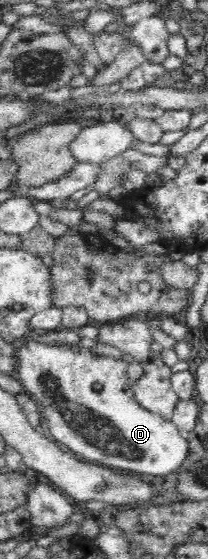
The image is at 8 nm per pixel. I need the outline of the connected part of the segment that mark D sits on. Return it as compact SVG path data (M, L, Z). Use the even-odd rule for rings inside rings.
M28 341L16 350L17 356L20 358L20 379L24 385L24 392L29 394L36 402L37 408L40 411L40 416L47 420L47 426L50 428L50 433L54 435L55 442L61 442L72 451L83 456L85 461L100 463L104 466L112 468L126 468L126 471L140 472L140 474L154 474L154 476L166 476L166 474L176 474L179 470L183 469L183 464L188 458L190 452L189 442L184 439L178 428L168 420L163 420L161 416L152 414L148 410L144 410L131 395L131 388L129 386L132 381L128 379L127 367L128 364L123 360L115 360L98 354L92 354L88 348L80 348L77 344L62 344L62 346L44 344L40 342Z

